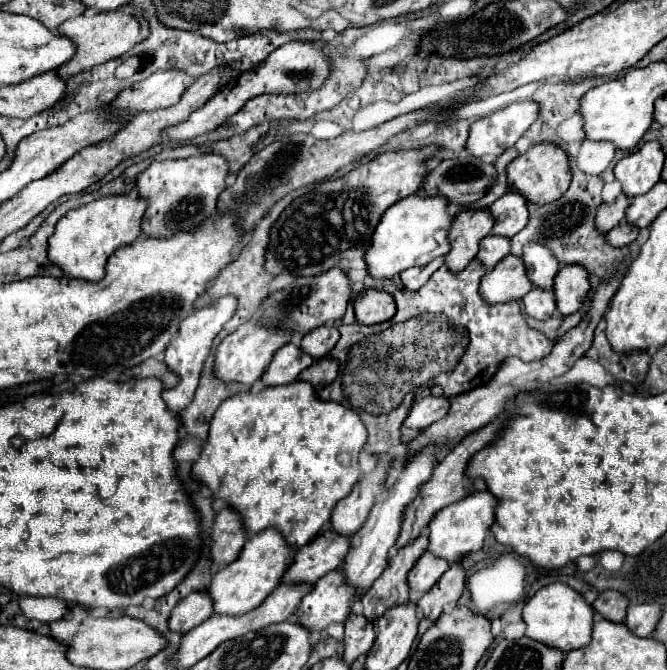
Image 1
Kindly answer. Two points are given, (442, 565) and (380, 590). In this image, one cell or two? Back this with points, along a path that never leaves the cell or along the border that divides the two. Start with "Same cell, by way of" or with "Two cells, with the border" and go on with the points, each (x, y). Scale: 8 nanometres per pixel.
Two cells, with the border (411, 589), (407, 579), (408, 574), (427, 549)

